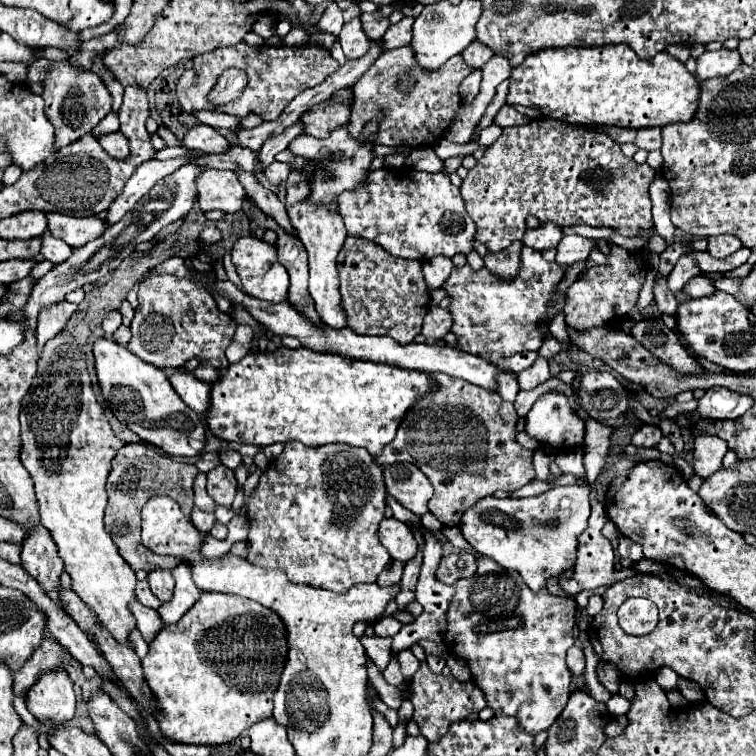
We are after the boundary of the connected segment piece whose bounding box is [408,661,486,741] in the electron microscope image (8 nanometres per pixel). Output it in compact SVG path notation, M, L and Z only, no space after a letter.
M422 661L420 669L414 673L414 677L408 681L408 687L412 689L412 703L414 703L414 721L420 727L420 733L428 741L438 741L446 731L450 729L452 723L466 719L470 713L478 713L486 707L486 699L480 691L478 685L472 681L460 683L452 675L434 675L430 667Z

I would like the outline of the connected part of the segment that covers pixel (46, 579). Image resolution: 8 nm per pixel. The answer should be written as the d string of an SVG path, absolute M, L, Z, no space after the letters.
M38 525L38 529L34 529L34 531L28 531L28 535L30 535L30 537L24 541L24 549L22 549L22 567L26 567L26 571L44 587L44 591L46 591L58 605L62 605L60 599L58 599L56 589L60 587L60 573L64 571L64 567L62 567L62 559L60 559L58 553L56 553L56 545L54 545L54 541L50 539L50 533L44 529L44 525Z

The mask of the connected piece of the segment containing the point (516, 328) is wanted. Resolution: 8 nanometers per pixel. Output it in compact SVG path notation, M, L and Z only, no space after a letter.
M530 247L522 249L520 269L512 279L504 279L486 267L474 271L468 263L464 267L454 267L442 289L450 297L448 311L452 315L456 349L480 355L492 365L498 365L500 359L520 351L538 351L548 335L550 321L564 309L566 293L556 289L564 279L566 269L566 265L548 263Z

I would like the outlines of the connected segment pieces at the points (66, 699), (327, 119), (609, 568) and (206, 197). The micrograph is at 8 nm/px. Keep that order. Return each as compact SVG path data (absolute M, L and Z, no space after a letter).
M46 671L26 695L28 711L48 727L64 725L74 717L74 683L66 671Z
M350 99L348 103L322 101L322 103L314 105L310 111L306 111L304 115L300 115L300 121L302 121L302 125L304 125L304 131L302 131L302 133L304 133L304 135L314 135L314 137L322 139L322 137L330 135L330 131L334 131L334 129L346 125L346 123L350 121L350 103L352 103L352 101L354 101L354 99Z
M592 501L592 515L588 519L588 527L586 531L582 531L582 535L578 535L578 557L576 557L576 565L574 565L574 573L570 579L560 579L560 585L562 589L566 589L568 593L576 595L580 591L588 591L588 589L596 589L596 587L602 587L602 585L610 585L614 581L622 581L626 577L632 577L637 573L652 573L665 571L665 566L662 563L653 561L650 559L642 558L639 562L635 563L633 570L622 569L622 571L616 571L614 569L614 551L612 551L612 543L602 535L602 525L608 521L608 515L606 515L606 507L598 501Z
M208 169L198 177L198 205L202 211L220 209L224 213L236 213L242 209L242 203L246 201L246 189L238 181L238 175L234 171L218 171Z

